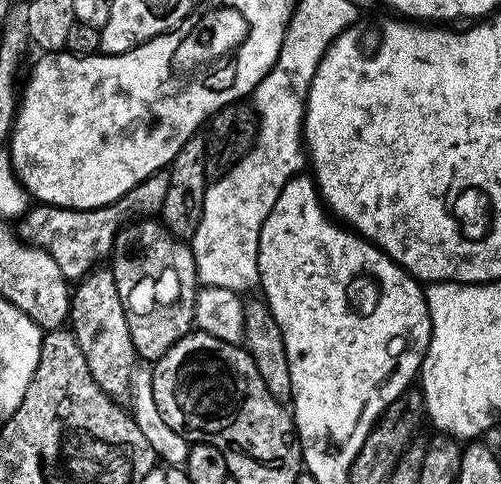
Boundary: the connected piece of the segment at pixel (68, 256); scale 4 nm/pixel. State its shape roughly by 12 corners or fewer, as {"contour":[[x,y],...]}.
{"contour":[[158,171],[92,211],[32,206],[24,243],[78,281],[114,252],[132,217],[160,214],[169,183]]}

